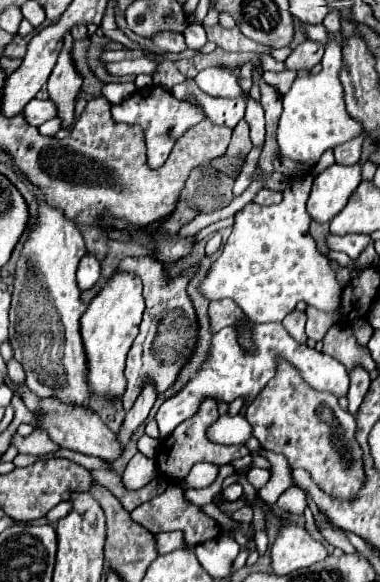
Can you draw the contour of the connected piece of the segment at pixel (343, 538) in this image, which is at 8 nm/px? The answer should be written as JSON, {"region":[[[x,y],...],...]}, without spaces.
{"region":[[[315,519],[315,525],[317,525],[319,533],[323,535],[323,539],[325,539],[329,545],[333,545],[333,547],[337,547],[337,549],[341,549],[343,553],[359,556],[356,553],[357,551],[355,547],[349,543],[347,535],[345,535],[341,529],[335,529],[335,527],[323,527],[323,525],[319,525],[319,523],[317,523],[317,519]]]}

